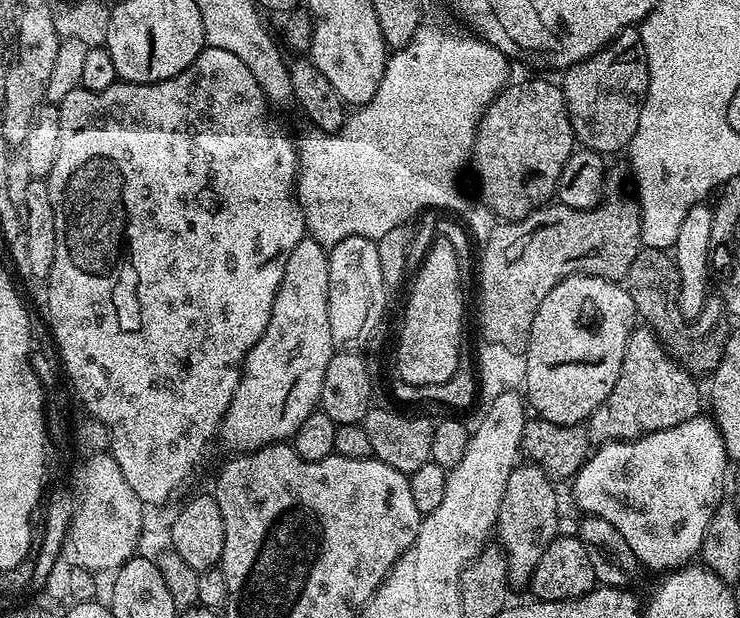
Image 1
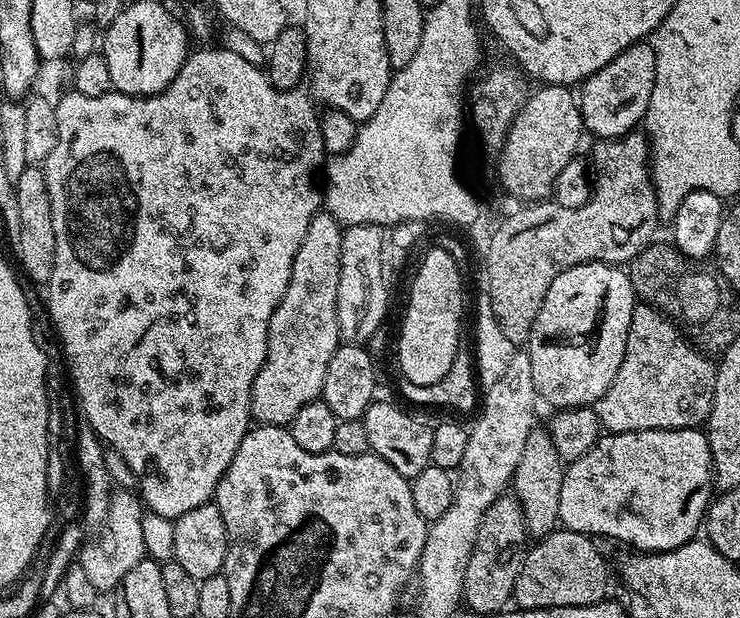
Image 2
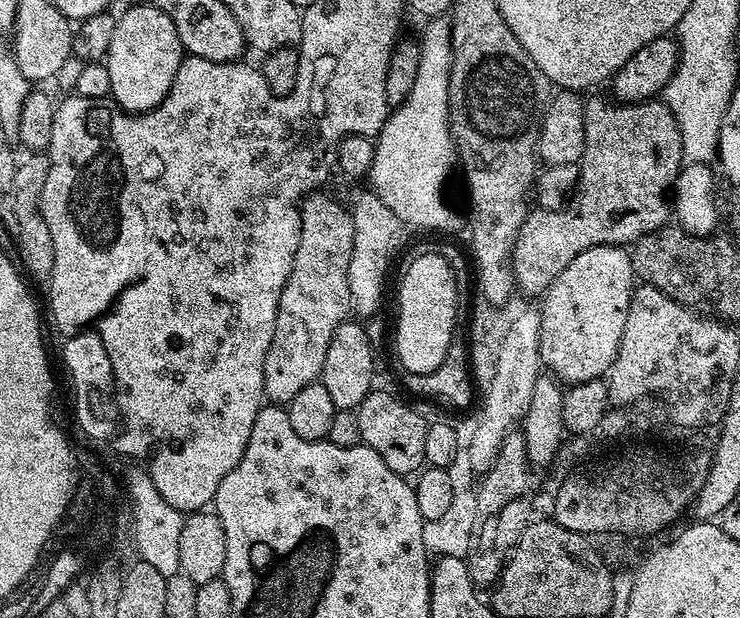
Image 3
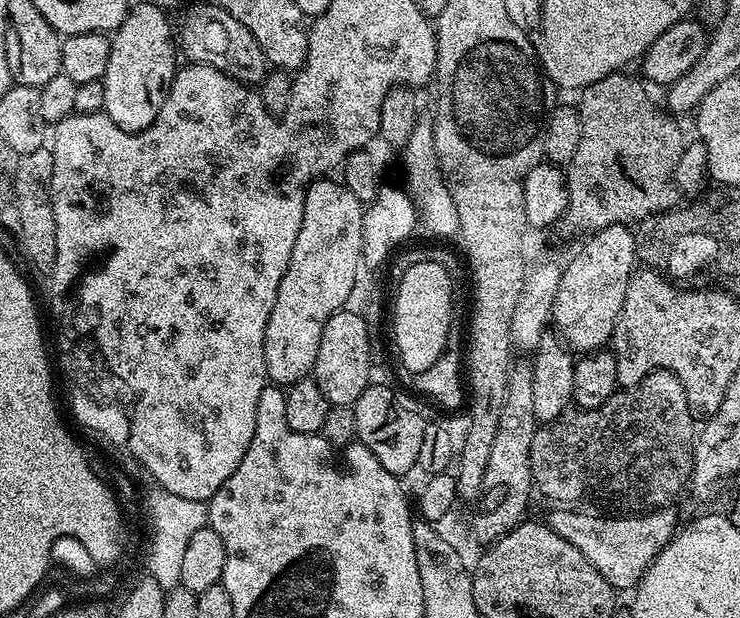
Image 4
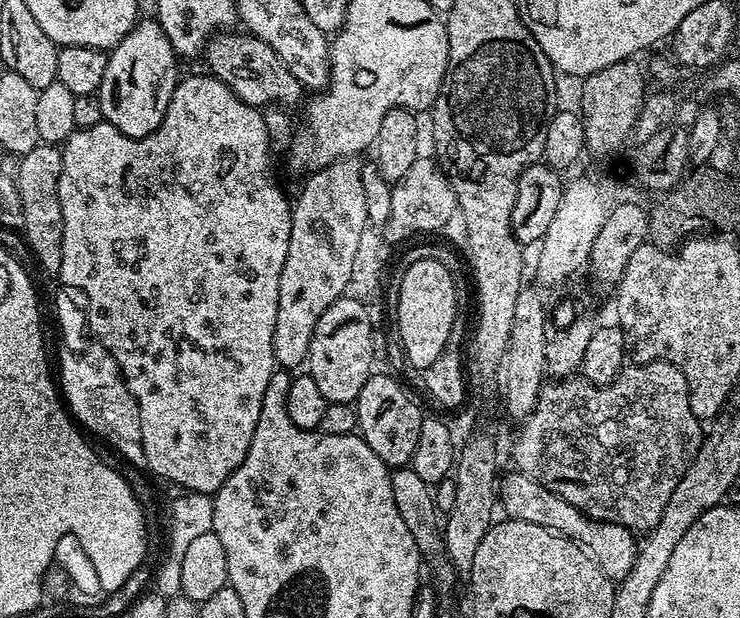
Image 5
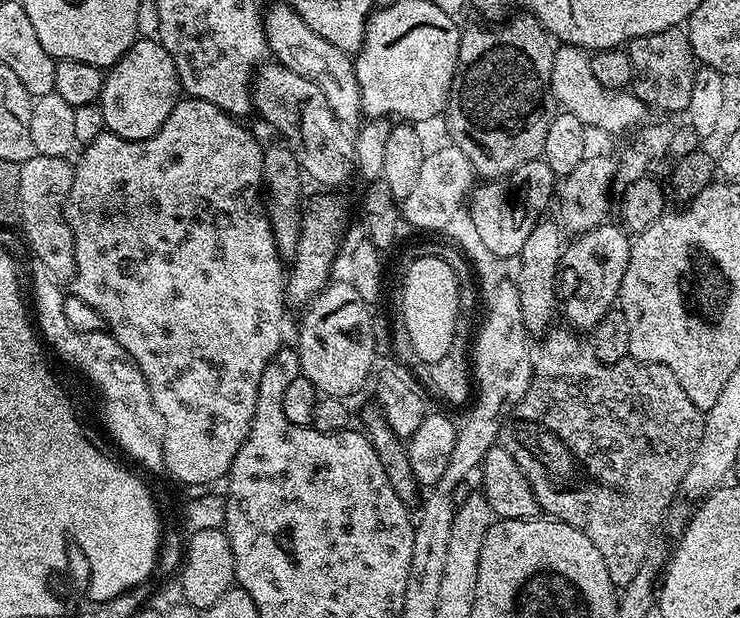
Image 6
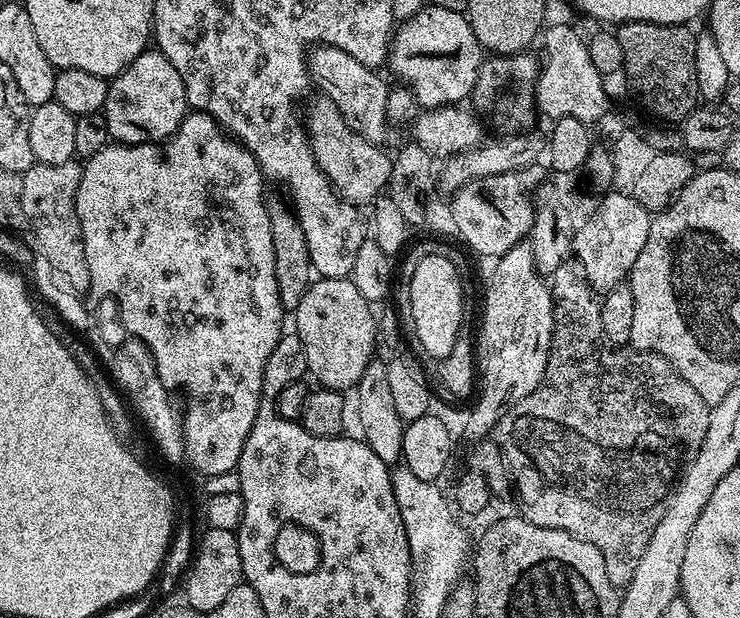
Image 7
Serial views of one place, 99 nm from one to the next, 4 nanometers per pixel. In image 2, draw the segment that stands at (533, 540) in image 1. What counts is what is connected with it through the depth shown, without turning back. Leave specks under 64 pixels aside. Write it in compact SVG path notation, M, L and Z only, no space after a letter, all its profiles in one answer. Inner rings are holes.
M540 426L533 427L526 442L526 450L522 450L522 458L518 458L516 473L510 481L511 491L524 514L524 526L529 537L549 536L551 532L556 531L562 516L560 499L565 467L565 461L560 459L548 431Z

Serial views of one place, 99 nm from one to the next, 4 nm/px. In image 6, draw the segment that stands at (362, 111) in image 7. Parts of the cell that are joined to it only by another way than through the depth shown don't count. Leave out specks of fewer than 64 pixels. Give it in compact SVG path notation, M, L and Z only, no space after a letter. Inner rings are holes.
M287 2L269 3L264 13L264 33L268 39L268 51L279 63L288 67L302 78L309 79L326 96L338 123L343 126L359 125L362 120L360 110L360 87L356 77L356 65L347 52L338 50L322 34L314 34L310 26Z

